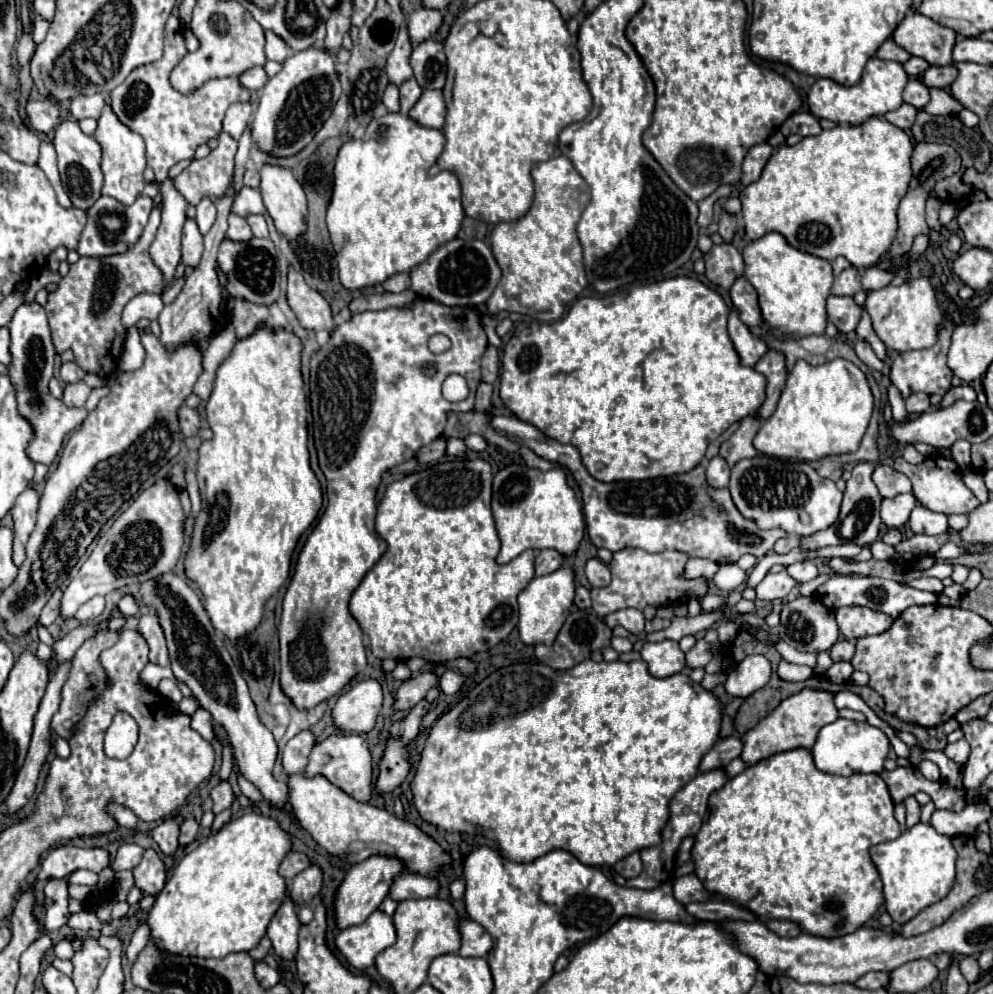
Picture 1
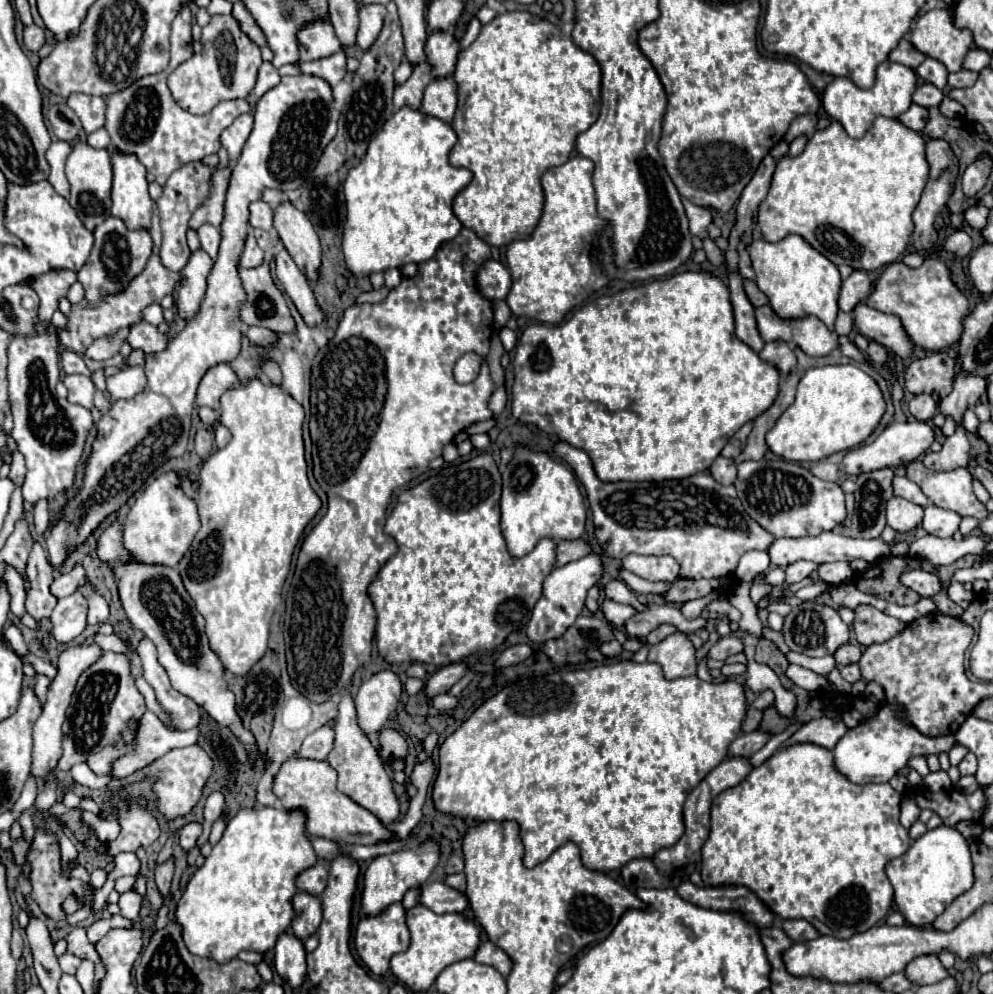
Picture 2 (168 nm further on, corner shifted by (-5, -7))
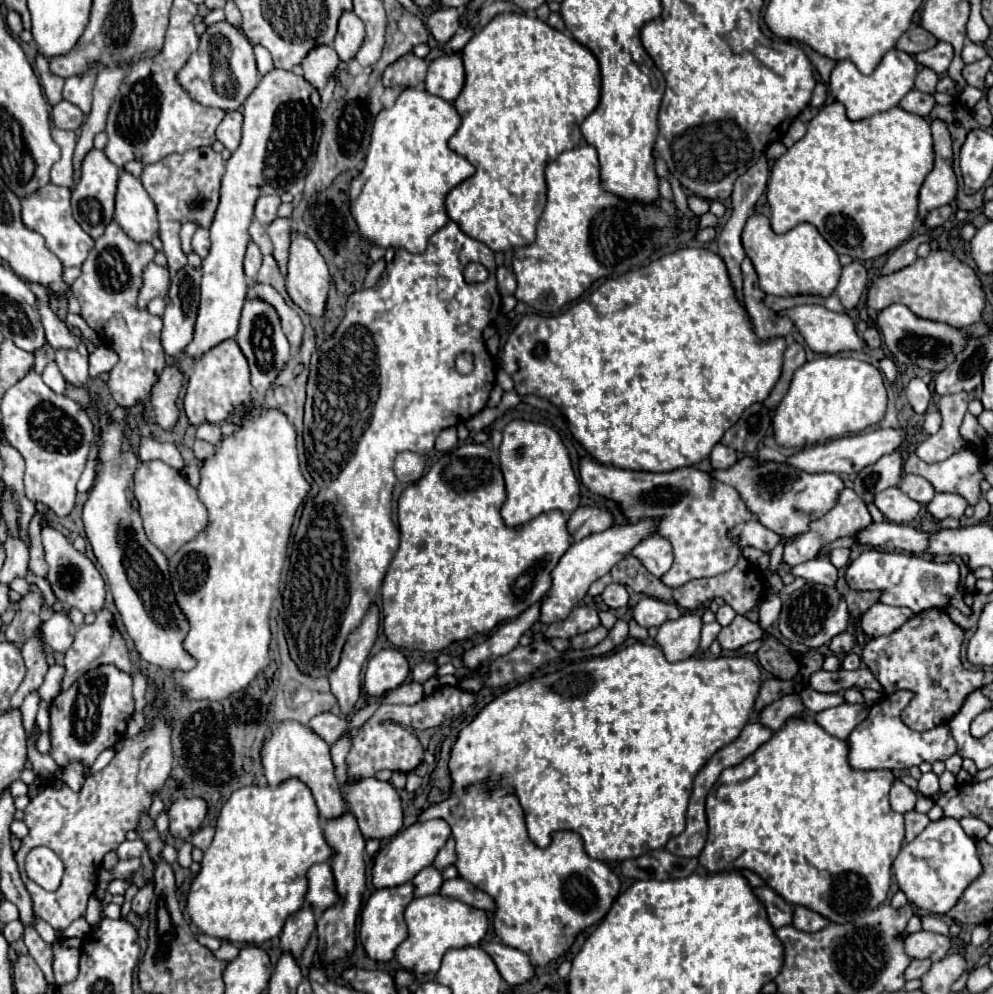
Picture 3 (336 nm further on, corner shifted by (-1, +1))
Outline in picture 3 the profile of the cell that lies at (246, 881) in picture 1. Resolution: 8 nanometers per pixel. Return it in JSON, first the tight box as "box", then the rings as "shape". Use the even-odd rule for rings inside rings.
{"box":[187,778,333,944],"shape":[[[289,778],[277,786],[245,786],[231,794],[225,802],[215,838],[207,848],[201,870],[191,884],[187,896],[187,912],[199,932],[229,940],[233,944],[261,944],[279,936],[287,916],[305,904],[307,870],[313,864],[327,862],[333,856],[331,846],[323,838],[321,816],[311,790],[297,778]]]}

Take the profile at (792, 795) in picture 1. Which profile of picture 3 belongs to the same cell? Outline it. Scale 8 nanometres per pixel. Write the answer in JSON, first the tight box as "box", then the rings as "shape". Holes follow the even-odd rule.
{"box":[699,718,905,922],"shape":[[[791,718],[785,722],[779,732],[771,736],[763,746],[759,746],[757,752],[753,752],[749,758],[745,758],[741,764],[727,768],[721,772],[719,780],[713,784],[711,792],[707,794],[707,822],[709,822],[709,836],[707,844],[699,856],[699,864],[709,872],[723,872],[731,868],[747,868],[757,872],[769,888],[773,888],[779,896],[783,896],[793,906],[807,906],[821,916],[829,918],[831,922],[849,922],[855,916],[869,912],[877,908],[881,902],[885,902],[889,884],[891,884],[891,864],[901,848],[901,842],[905,838],[905,826],[903,826],[903,814],[897,814],[889,806],[889,790],[893,786],[893,772],[891,770],[853,770],[847,760],[849,754],[849,742],[839,740],[831,734],[827,734],[819,724],[807,722],[801,718]]]}

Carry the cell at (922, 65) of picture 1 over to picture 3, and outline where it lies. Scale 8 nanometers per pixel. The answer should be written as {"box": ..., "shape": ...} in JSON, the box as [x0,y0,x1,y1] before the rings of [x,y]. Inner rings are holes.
{"box":[915,42,953,74],"shape":[[[939,42],[939,44],[933,46],[931,50],[919,52],[919,54],[915,56],[915,60],[921,62],[923,66],[931,68],[931,70],[937,72],[937,74],[943,74],[943,72],[949,68],[951,60],[953,60],[953,48],[951,48],[951,44],[947,44],[947,42]]]}

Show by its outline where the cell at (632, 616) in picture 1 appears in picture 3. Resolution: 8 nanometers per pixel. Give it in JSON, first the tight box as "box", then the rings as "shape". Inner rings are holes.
{"box":[633,598,681,628],"shape":[[[643,598],[633,608],[633,620],[641,624],[643,628],[649,626],[661,626],[667,620],[677,620],[681,616],[681,610],[675,602],[663,602],[657,598]]]}

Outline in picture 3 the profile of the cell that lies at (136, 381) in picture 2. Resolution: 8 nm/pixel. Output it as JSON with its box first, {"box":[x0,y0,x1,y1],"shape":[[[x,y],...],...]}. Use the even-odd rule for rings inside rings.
{"box":[71,222,165,406],"shape":[[[111,222],[107,226],[105,234],[95,240],[93,250],[89,252],[85,264],[81,266],[81,270],[83,270],[81,276],[71,286],[73,296],[81,304],[81,316],[83,316],[83,320],[97,332],[97,336],[101,338],[101,342],[105,346],[113,348],[119,354],[119,362],[109,372],[111,378],[107,382],[109,388],[111,388],[111,394],[113,394],[113,398],[115,398],[115,402],[119,406],[135,406],[135,404],[143,402],[151,394],[151,388],[153,388],[153,384],[157,380],[157,374],[165,368],[165,354],[163,354],[163,348],[161,348],[161,342],[159,342],[159,334],[161,334],[163,322],[161,322],[159,316],[153,316],[147,310],[137,308],[137,304],[135,304],[137,294],[139,294],[139,288],[143,286],[143,268],[149,262],[153,262],[153,258],[155,258],[155,248],[151,244],[133,242],[119,228],[119,224]]]}

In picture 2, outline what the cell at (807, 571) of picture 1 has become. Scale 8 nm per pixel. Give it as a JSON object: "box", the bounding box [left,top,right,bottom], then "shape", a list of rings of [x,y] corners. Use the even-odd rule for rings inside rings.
{"box":[815,562,851,586],"shape":[[[831,562],[831,564],[821,564],[815,572],[815,576],[831,586],[839,586],[839,584],[849,584],[851,578],[851,568],[847,562]]]}

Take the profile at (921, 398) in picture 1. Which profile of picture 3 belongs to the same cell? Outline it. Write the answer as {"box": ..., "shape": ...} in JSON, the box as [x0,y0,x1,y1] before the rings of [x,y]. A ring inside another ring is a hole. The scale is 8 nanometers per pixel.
{"box":[905,378,931,414],"shape":[[[913,378],[907,388],[905,388],[905,394],[907,394],[907,400],[911,404],[911,408],[917,412],[917,414],[925,414],[929,404],[931,404],[931,390],[929,386],[921,380],[921,378]]]}

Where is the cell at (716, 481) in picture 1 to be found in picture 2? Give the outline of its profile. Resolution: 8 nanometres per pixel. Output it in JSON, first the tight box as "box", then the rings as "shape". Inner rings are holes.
{"box":[709,456,737,486],"shape":[[[719,456],[719,458],[713,462],[713,466],[709,468],[709,472],[711,472],[711,476],[713,476],[719,484],[723,484],[723,486],[733,484],[735,478],[737,478],[735,462],[729,460],[729,458],[723,458],[723,456]]]}

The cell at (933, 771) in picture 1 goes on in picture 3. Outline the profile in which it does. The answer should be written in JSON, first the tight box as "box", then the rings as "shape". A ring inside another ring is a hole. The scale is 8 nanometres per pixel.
{"box":[919,772,939,798],"shape":[[[933,772],[923,774],[923,776],[919,778],[919,790],[921,790],[921,794],[925,794],[925,796],[937,798],[937,794],[939,794],[939,778],[937,778],[937,774],[933,774]]]}

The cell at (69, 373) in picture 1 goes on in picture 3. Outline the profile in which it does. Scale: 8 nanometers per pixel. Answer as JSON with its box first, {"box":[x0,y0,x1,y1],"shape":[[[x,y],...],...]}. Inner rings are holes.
{"box":[37,300,77,350],"shape":[[[39,300],[37,302],[39,314],[41,314],[41,324],[47,334],[47,342],[57,350],[57,348],[77,348],[77,338],[69,332],[67,324],[49,308],[47,302]]]}

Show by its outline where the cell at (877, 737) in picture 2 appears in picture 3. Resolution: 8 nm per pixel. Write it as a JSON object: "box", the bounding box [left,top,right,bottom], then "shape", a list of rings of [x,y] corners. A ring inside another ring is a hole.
{"box":[849,690,957,770],"shape":[[[897,690],[895,694],[885,696],[877,706],[881,710],[881,714],[879,712],[871,714],[851,732],[851,736],[849,736],[851,768],[855,768],[855,770],[873,770],[873,768],[875,770],[881,770],[881,768],[905,770],[911,766],[919,766],[921,762],[931,762],[931,764],[937,760],[945,762],[949,756],[953,756],[957,752],[955,740],[945,724],[935,726],[925,732],[915,732],[901,722],[899,714],[911,702],[911,698],[913,698],[913,694],[909,690]]]}

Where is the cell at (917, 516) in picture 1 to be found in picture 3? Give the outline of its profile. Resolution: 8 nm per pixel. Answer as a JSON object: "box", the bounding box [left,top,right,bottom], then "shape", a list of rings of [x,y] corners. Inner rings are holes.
{"box":[927,492,967,520],"shape":[[[939,492],[931,500],[931,504],[927,506],[927,510],[931,512],[931,516],[935,520],[961,518],[965,508],[967,508],[967,500],[963,500],[963,496],[959,496],[959,494],[945,494],[945,492]]]}

